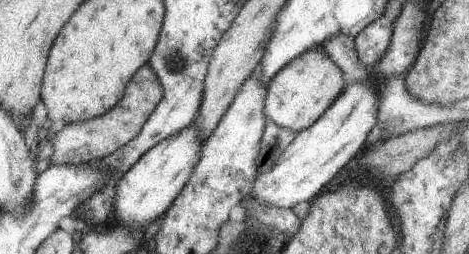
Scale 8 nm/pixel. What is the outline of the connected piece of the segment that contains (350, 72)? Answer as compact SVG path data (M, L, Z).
M331 35L329 39L325 39L322 49L329 59L343 71L347 83L375 79L371 77L369 66L361 63L355 48L355 39L352 36Z

